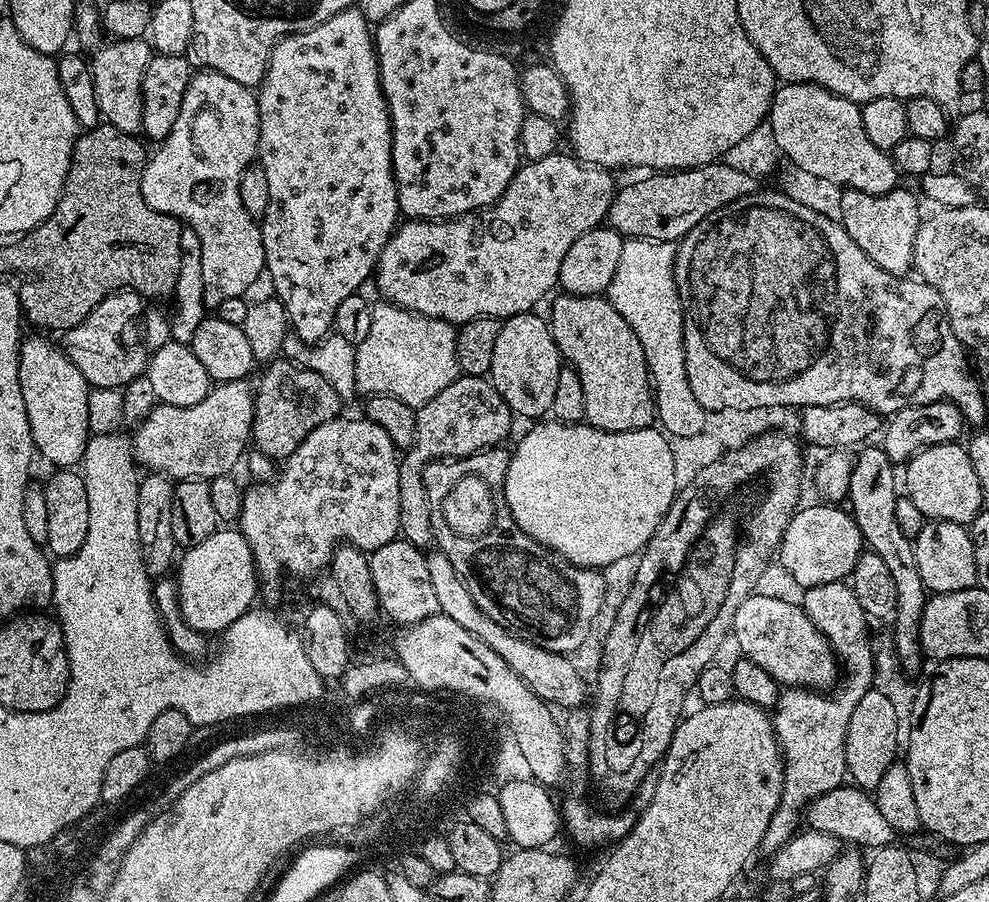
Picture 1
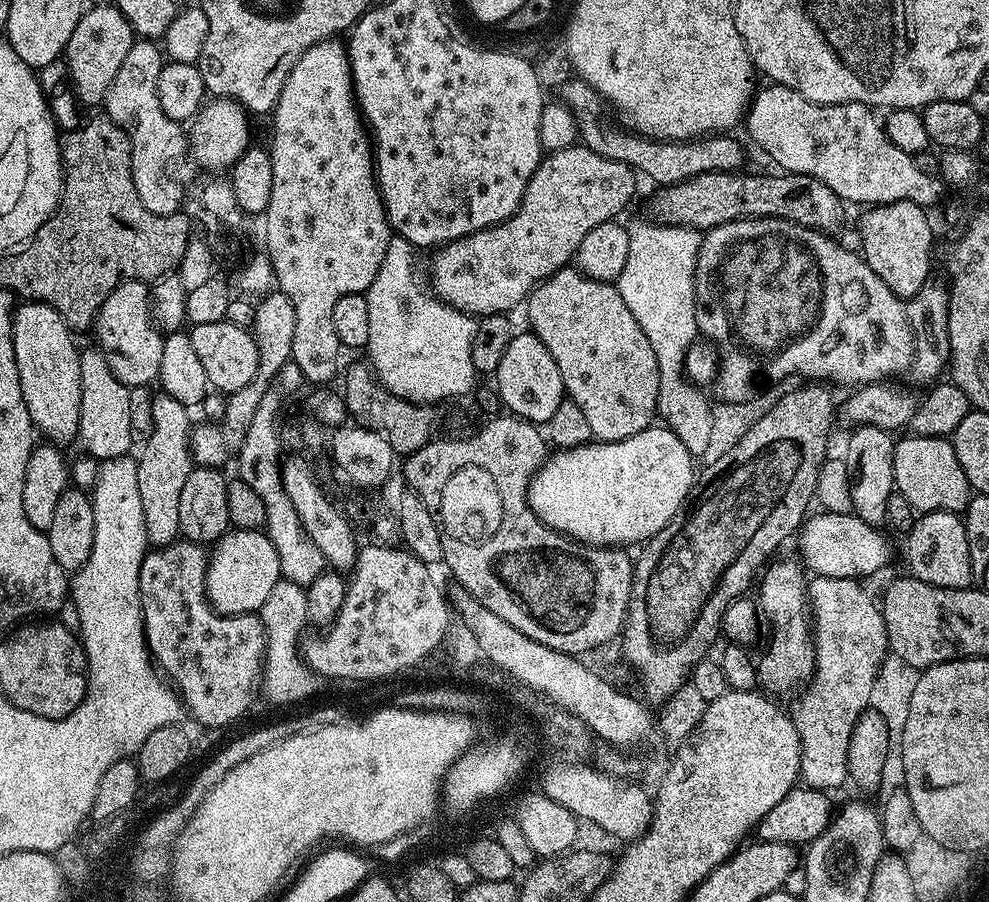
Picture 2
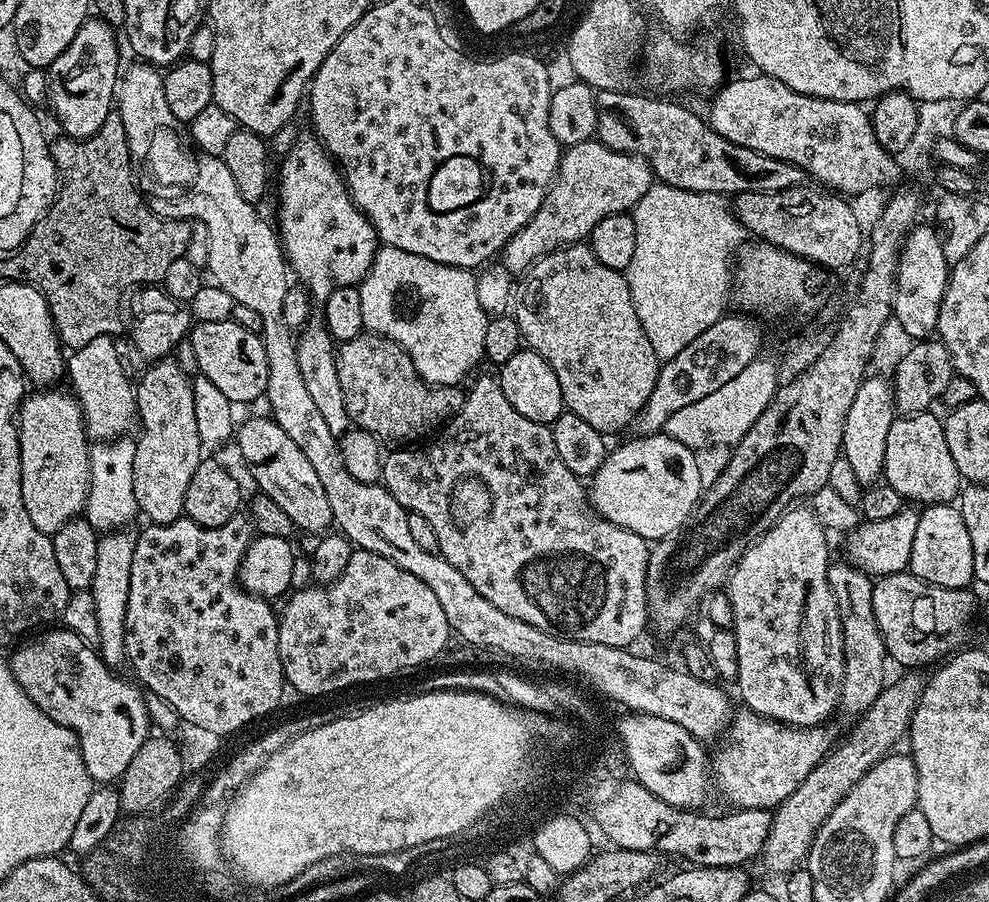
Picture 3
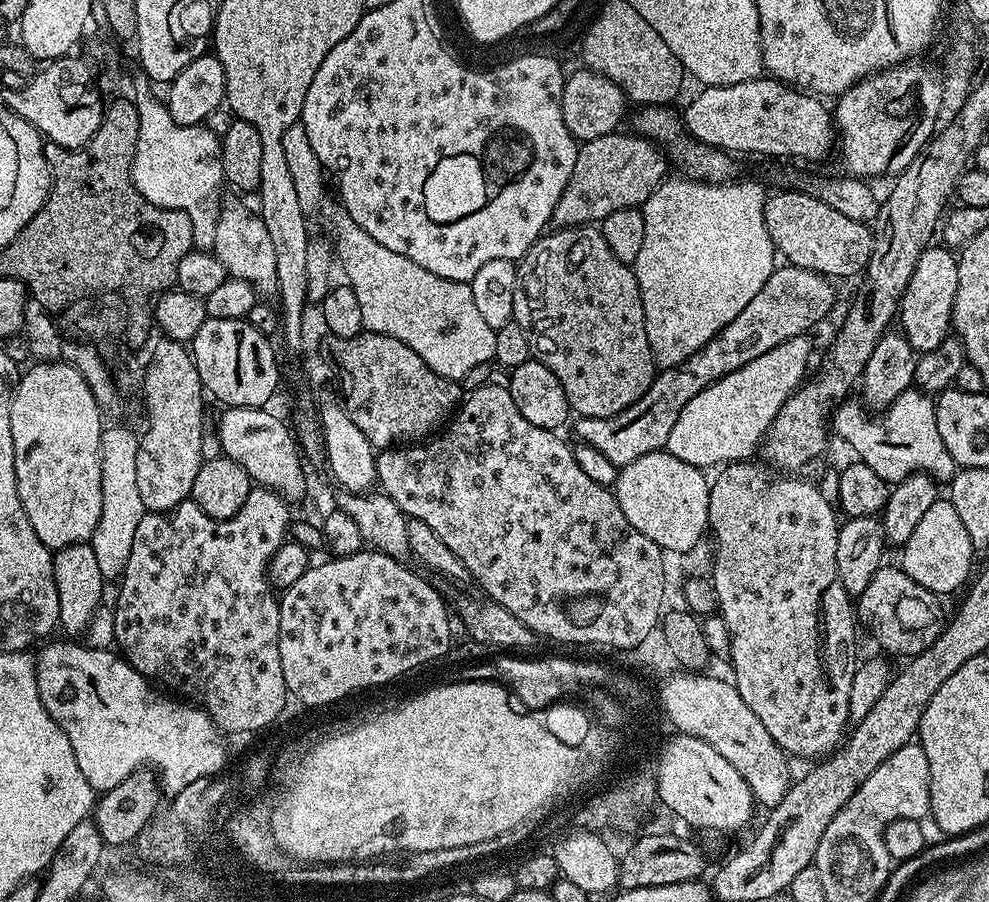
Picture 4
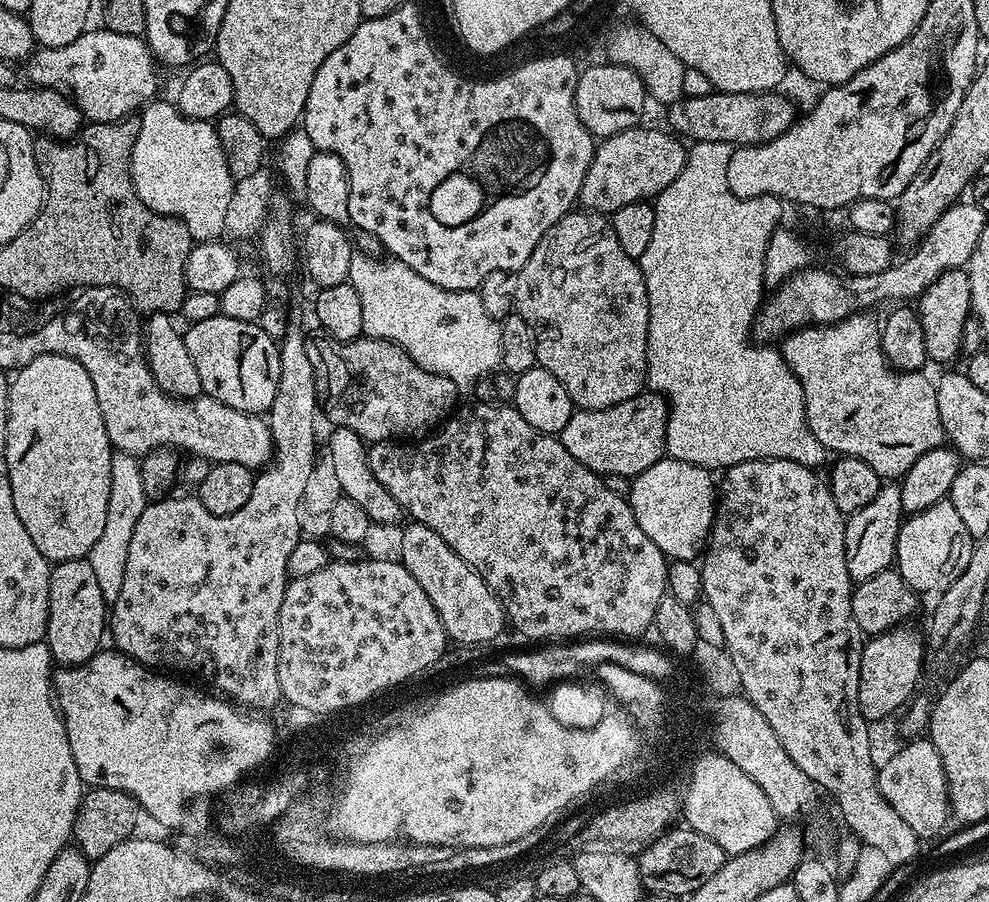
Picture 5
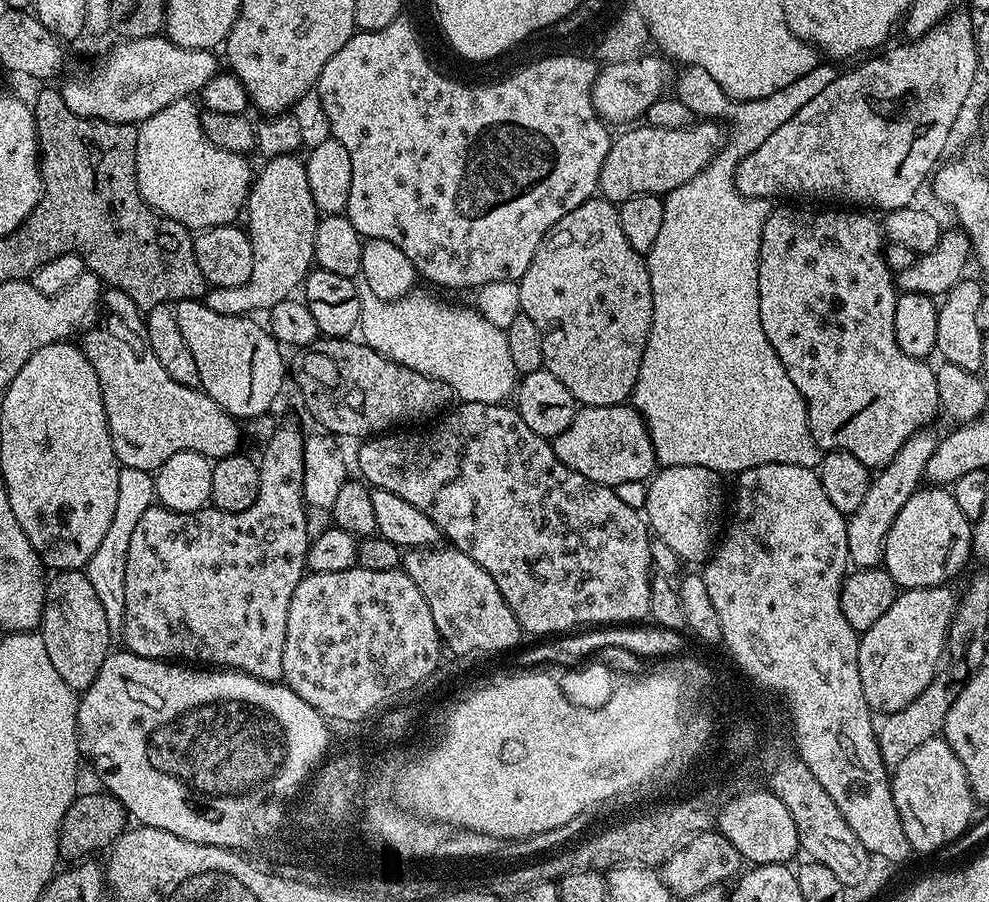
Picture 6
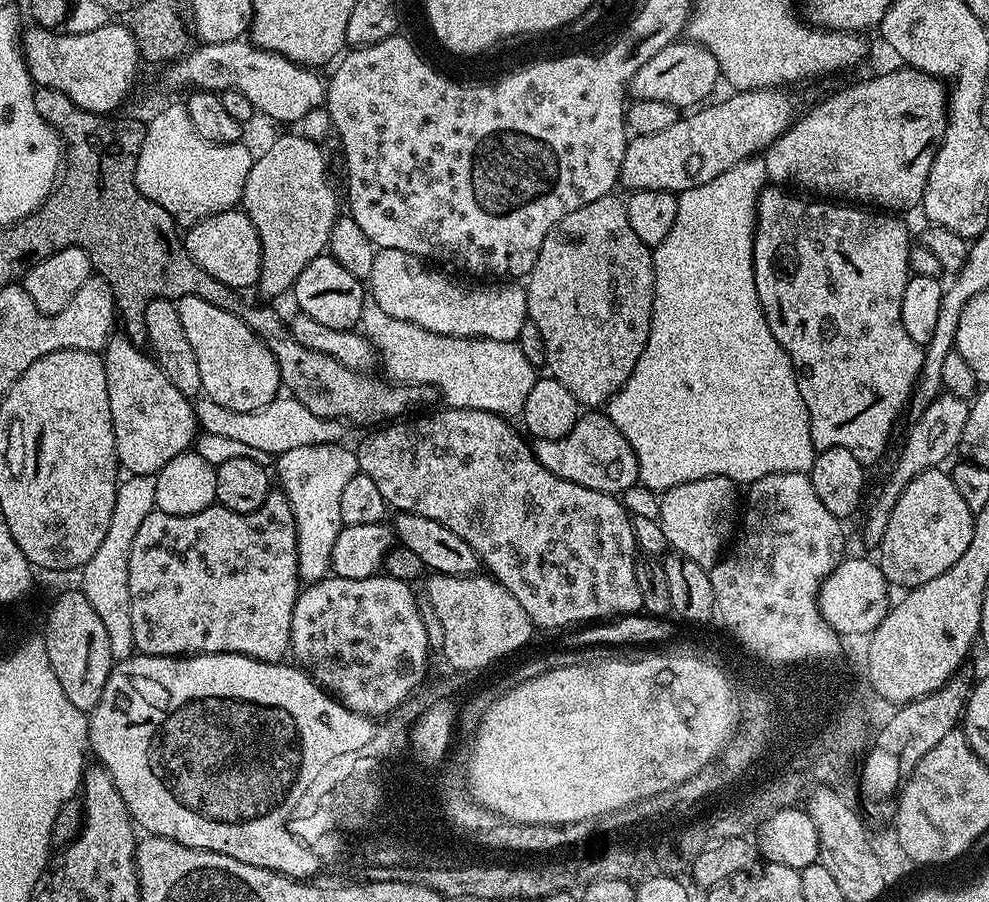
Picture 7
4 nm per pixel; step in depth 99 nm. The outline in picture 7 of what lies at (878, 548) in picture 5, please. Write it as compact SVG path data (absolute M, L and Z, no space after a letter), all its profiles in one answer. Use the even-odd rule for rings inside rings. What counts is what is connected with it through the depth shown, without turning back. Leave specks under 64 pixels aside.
M941 394L937 396L935 402L925 410L921 416L915 417L912 429L908 432L908 437L904 440L904 449L900 452L900 457L896 460L896 465L892 468L892 473L888 476L888 481L880 488L880 493L876 496L876 501L872 504L872 509L868 512L868 517L864 520L864 540L872 546L879 545L880 540L886 534L886 526L890 522L890 514L906 486L918 474L927 472L928 469L943 465L943 460L960 448L960 439L966 426L969 405L959 396Z

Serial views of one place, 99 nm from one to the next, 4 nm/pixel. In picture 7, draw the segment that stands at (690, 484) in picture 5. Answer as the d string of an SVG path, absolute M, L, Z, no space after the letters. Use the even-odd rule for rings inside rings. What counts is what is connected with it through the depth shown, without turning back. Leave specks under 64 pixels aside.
M707 476L706 478L698 478L694 482L682 482L663 493L660 496L659 522L662 526L662 534L666 534L668 539L669 549L698 562L698 566L711 570L726 551L724 540L731 541L738 528L736 488L738 488L738 484L735 480L725 476Z

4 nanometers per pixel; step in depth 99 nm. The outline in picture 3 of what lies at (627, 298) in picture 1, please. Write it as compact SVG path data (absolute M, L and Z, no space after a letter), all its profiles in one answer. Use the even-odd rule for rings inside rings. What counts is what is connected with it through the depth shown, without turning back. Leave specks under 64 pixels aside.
M659 182L642 194L630 215L636 235L634 258L626 270L630 298L654 354L663 362L686 350L702 330L725 315L734 253L745 243L746 233L721 193L678 190Z

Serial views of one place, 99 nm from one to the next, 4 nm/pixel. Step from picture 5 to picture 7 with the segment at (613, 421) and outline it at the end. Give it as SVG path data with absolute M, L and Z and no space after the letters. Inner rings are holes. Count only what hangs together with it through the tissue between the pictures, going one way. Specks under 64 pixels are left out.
M596 410L581 415L562 438L536 440L534 451L536 461L546 466L546 470L550 470L558 478L569 480L578 486L586 486L590 490L622 494L640 479L640 463L630 442L608 415Z

